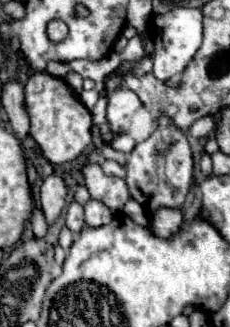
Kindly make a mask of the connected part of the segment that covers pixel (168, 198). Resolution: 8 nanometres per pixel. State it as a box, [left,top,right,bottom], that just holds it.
[126,123,192,215]

